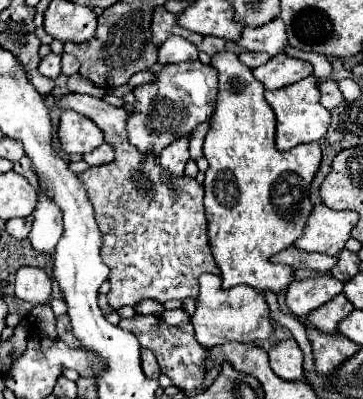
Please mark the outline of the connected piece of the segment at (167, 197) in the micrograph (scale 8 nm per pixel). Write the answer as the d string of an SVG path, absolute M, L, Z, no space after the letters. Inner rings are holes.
M77 93L57 97L57 105L63 111L75 109L99 123L105 141L115 147L115 159L109 165L91 167L79 175L87 187L95 219L103 233L101 257L111 269L111 291L107 297L113 309L123 305L135 307L143 299L165 303L169 299L197 297L199 275L205 271L215 275L221 273L209 249L203 185L187 175L167 175L167 171L159 167L159 155L141 153L127 141L125 123L131 111Z

